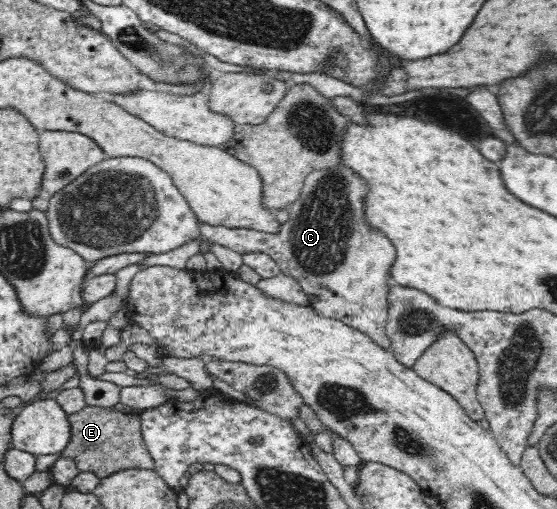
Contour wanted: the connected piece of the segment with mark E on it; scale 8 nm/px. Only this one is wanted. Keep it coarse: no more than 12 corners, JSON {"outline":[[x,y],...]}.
{"outline":[[118,402],[68,415],[59,453],[100,480],[155,470],[139,414]]}

